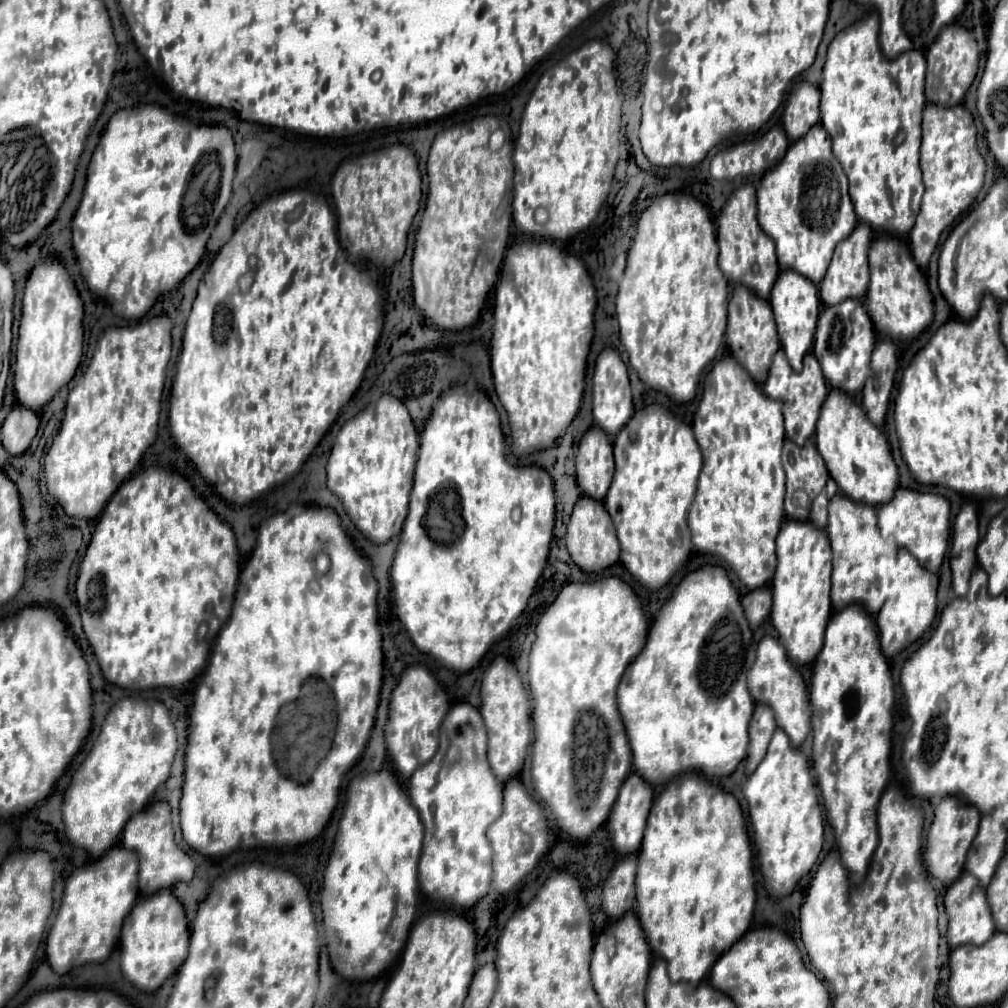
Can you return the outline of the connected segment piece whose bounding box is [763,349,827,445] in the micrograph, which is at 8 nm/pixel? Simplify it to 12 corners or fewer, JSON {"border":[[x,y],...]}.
{"border":[[775,353],[763,393],[783,401],[785,433],[803,445],[827,397],[813,353],[795,373]]}

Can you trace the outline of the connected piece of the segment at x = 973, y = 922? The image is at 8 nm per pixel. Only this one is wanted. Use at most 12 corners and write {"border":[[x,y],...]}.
{"border":[[967,871],[947,887],[947,941],[983,945],[995,933],[985,889]]}

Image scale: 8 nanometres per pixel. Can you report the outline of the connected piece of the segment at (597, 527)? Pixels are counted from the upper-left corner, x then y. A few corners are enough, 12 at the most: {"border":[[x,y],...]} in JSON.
{"border":[[579,497],[567,549],[587,573],[619,559],[603,501]]}

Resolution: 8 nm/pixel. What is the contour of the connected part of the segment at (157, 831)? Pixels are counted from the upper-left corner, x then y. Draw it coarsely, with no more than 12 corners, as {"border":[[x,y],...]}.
{"border":[[171,807],[131,817],[121,845],[139,855],[139,891],[189,883],[195,863],[175,843]]}

